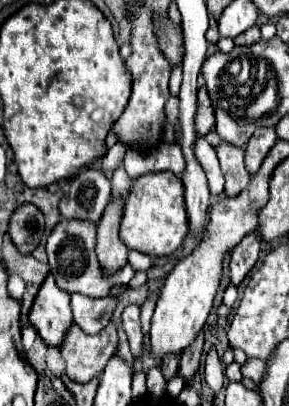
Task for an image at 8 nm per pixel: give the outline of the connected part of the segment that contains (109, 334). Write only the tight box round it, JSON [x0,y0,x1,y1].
[59,323,117,383]

